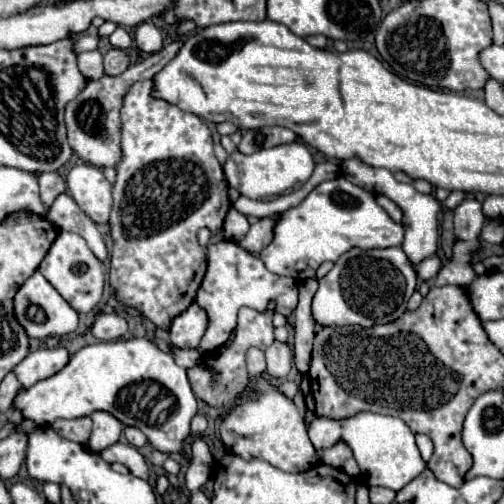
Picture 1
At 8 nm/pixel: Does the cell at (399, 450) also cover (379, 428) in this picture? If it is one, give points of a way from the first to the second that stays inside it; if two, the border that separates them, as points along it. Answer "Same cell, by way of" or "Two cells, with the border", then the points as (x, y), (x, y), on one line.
Same cell, by way of (391, 442)

